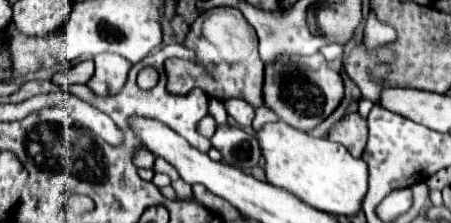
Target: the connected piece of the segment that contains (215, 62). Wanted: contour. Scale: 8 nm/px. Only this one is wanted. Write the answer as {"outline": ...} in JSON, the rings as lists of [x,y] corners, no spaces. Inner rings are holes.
{"outline":[[[194,23],[190,27],[190,33],[186,35],[184,41],[186,47],[196,51],[198,61],[182,61],[182,59],[168,59],[164,63],[164,71],[166,71],[166,89],[172,95],[186,95],[190,89],[204,89],[204,93],[210,99],[218,99],[218,101],[228,101],[228,99],[244,99],[248,105],[252,105],[254,109],[262,105],[262,79],[264,79],[264,63],[260,61],[258,51],[254,51],[248,59],[238,61],[238,63],[228,63],[224,61],[216,47],[202,35],[202,27],[200,23]]]}

